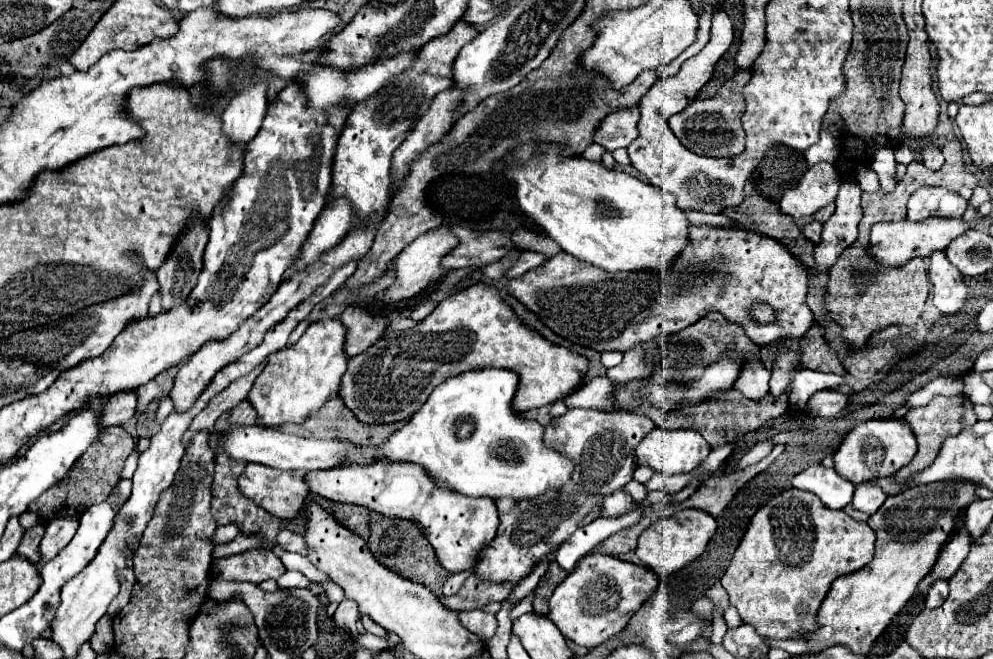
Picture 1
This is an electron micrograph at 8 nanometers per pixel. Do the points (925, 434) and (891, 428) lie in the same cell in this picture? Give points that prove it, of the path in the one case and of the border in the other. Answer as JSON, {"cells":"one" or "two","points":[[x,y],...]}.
{"cells":"two","points":[[895,475],[912,461],[914,455],[917,455],[915,435],[909,428],[908,423],[903,419]]}

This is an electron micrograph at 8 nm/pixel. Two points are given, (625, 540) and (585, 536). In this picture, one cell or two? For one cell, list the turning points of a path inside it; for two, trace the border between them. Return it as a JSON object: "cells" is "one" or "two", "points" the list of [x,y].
{"cells":"two","points":[[592,552],[594,547],[602,544],[608,537],[639,523],[640,519],[644,516]]}

